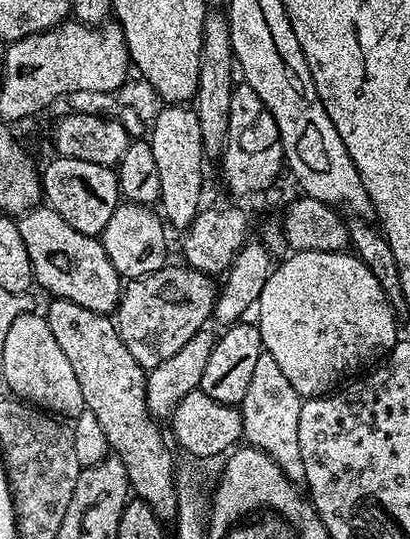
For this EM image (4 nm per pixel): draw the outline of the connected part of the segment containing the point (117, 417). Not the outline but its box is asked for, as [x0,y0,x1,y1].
[45,299,177,522]

